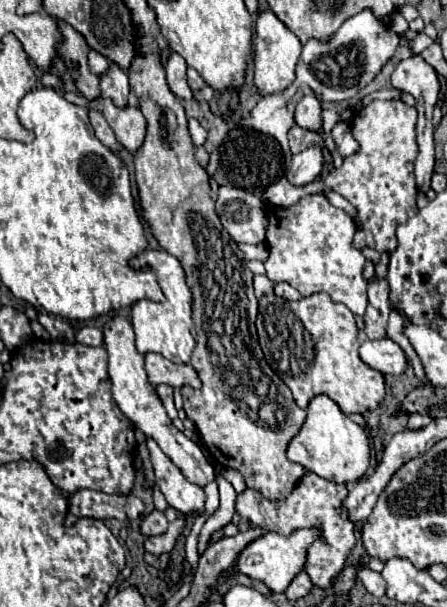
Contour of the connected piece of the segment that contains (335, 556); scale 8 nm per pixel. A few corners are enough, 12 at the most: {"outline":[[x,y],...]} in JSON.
{"outline":[[305,473],[283,501],[247,487],[235,511],[281,535],[321,537],[303,569],[331,589],[357,543],[345,485]]}

